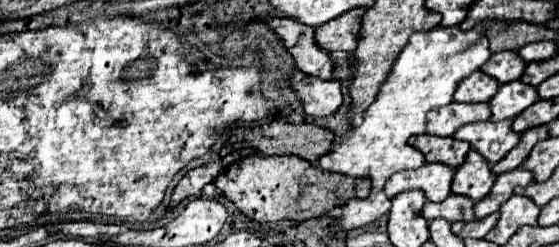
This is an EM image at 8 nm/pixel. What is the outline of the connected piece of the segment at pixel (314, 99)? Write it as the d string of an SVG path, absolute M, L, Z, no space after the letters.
M293 71L289 75L289 83L291 83L291 89L297 93L307 115L327 117L327 115L333 115L343 103L341 83L337 79L323 81L323 79L305 75L301 71Z

